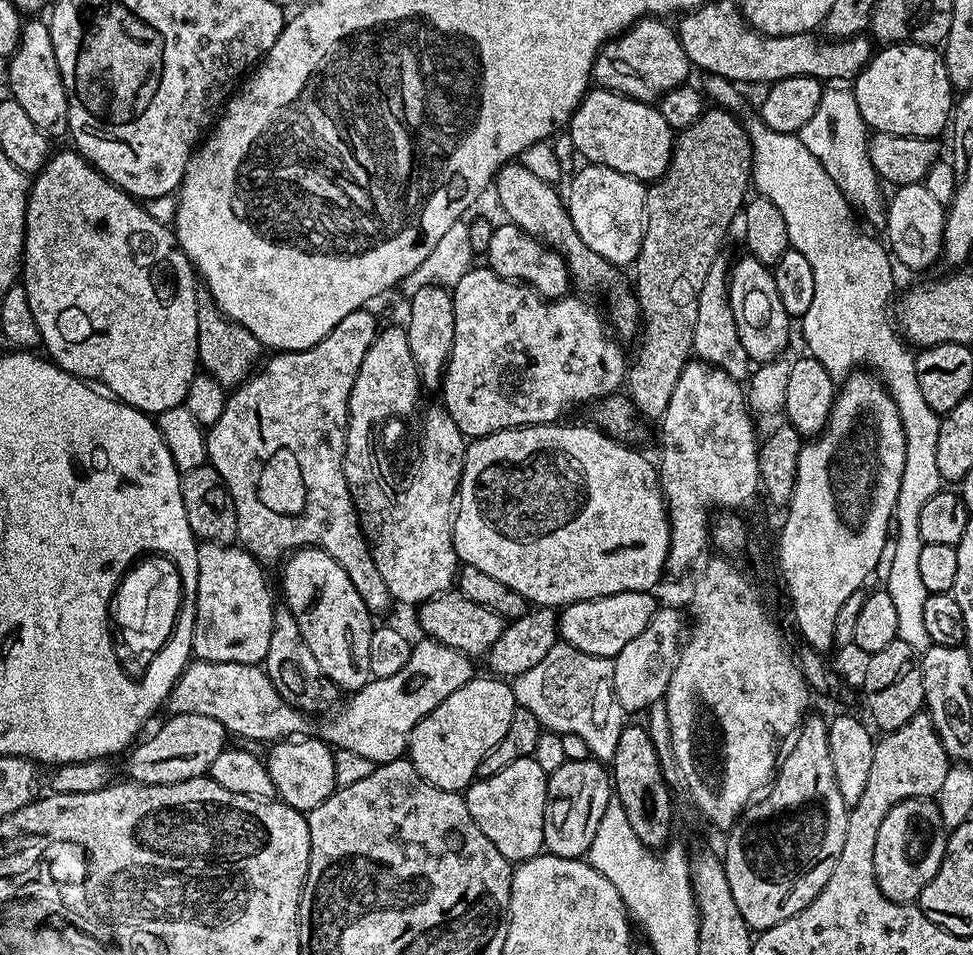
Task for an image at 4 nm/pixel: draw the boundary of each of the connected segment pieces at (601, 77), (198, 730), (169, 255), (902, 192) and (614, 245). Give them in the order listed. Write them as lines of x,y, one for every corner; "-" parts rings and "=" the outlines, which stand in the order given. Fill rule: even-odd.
644,17
632,24
624,33
613,37
600,48
592,68
593,81
597,87
644,103
653,103
670,89
685,83
691,64
682,50
679,35
664,24
659,17
=
206,714
169,715
167,719
153,736
145,735
127,753
129,756
124,768
128,771
127,779
131,783
173,784
203,776
210,770
214,758
218,758
218,754
222,754
229,743
230,734
222,726
222,722
217,722
215,718
206,718
=
75,150
60,152
57,156
56,153
49,155
47,164
35,173
34,179
31,181
28,190
26,218
24,219
22,283
26,290
26,298
30,302
30,310
34,310
34,322
38,322
43,351
59,368
66,369
71,376
79,376
85,382
95,382
97,385
105,384
105,386
100,386
107,389
115,399
134,406
140,412
159,414
183,404
186,390
190,390
190,382
198,374
197,273
194,271
192,263
188,261
188,256
176,241
175,231
167,224
156,222
147,213
145,205
141,201
111,184
96,167
89,164
=
923,183
902,185
893,192
886,204
886,233
888,232
887,243
890,245
891,255
899,263
901,260
906,267
920,272
923,268
930,267
936,259
939,261
943,257
945,205
940,204
938,198
934,198
934,194
924,188
=
605,164
583,165
584,169
572,180
566,192
568,213
578,230
578,238
614,266
635,265
644,237
644,193
646,184
622,174

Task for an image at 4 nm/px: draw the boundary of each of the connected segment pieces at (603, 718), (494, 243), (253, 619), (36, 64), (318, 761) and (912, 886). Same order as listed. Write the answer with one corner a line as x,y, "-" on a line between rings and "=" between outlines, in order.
557,642
550,650
550,654
542,658
542,662
530,666
526,674
511,681
512,693
516,696
517,705
530,710
530,714
534,714
534,718
538,718
538,722
553,734
578,734
578,738
589,742
595,740
614,742
626,727
626,713
615,696
614,664
614,660
607,656
586,654
574,646
=
501,222
495,225
494,238
490,238
486,259
487,267
492,268
501,278
529,285
547,301
560,300
569,295
570,277
564,257
548,247
544,241
523,232
516,224
=
201,543
196,550
198,558
198,586
196,587
196,621
192,627
192,655
210,662
238,662
263,665
270,650
270,630
274,603
264,581
261,561
232,544
=
40,18
23,25
20,30
20,43
8,64
8,84
12,87
11,99
26,110
26,118
38,126
45,136
68,136
68,95
62,82
62,74
58,70
58,58
54,58
54,46
50,38
47,23
=
293,738
273,743
269,747
272,749
269,750
268,756
266,755
266,763
269,776
274,780
277,797
283,803
307,814
322,806
322,802
326,802
326,798
330,798
332,793
337,791
337,753
319,738
304,739
308,738
=
932,798
903,800
882,818
882,826
878,826
878,838
874,841
874,874
882,894
899,904
911,904
919,901
922,890
938,874
938,866
942,866
942,858
946,850
948,837
943,830
942,814
937,801

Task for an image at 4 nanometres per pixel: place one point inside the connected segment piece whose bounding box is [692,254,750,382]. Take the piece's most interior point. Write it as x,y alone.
716,342

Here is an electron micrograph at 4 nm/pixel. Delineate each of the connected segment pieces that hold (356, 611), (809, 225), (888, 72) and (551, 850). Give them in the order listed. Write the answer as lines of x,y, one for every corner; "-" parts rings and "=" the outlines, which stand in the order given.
305,546
295,549
283,564
284,573
280,576
280,588
284,591
282,604
294,614
294,622
298,622
298,630
312,652
319,675
321,672
326,679
345,688
345,693
357,692
373,679
370,670
373,613
368,611
366,602
362,602
362,594
358,594
354,582
350,582
350,574
346,574
329,552
=
756,114
743,117
742,123
744,133
752,144
752,184
755,191
765,196
770,202
774,202
778,210
782,210
782,218
786,218
789,245
806,254
814,270
814,299
810,301
810,310
806,310
806,314
799,321
800,332
804,335
804,344
808,347
805,348
807,355
822,362
822,366
826,366
832,379
837,382
851,376
861,366
870,366
871,371
884,381
884,387
888,389
900,411
900,421
906,438
906,462
902,470
902,484
898,486
894,535
890,540
890,555
886,560
886,568
888,564
886,590
898,613
899,640
906,642
906,646
913,648
916,653
923,654
932,647
933,643
926,630
926,598
930,593
922,582
918,567
922,546
925,543
919,536
919,519
926,502
934,498
942,488
942,481
938,474
938,461
936,461
941,417
934,410
930,410
930,406
926,406
926,398
922,398
922,390
918,390
915,355
911,351
908,353
909,345
903,339
896,340
895,330
888,325
888,299
891,298
892,287
896,284
896,276
892,273
893,257
883,243
880,245
874,237
867,236
866,233
856,229
856,224
852,221
854,212
847,198
838,190
834,178
830,178
826,170
822,170
822,162
818,162
818,158
814,158
814,154
806,150
797,133
769,132
=
901,42
888,44
881,52
879,49
856,77
854,91
858,110
862,110
862,118
868,123
869,129
896,136
939,137
939,132
949,127
954,112
954,89
946,74
943,55
935,47
926,44
=
593,757
564,761
558,770
549,773
546,810
543,814
543,842
547,853
576,859
587,855
598,823
613,796
609,769

